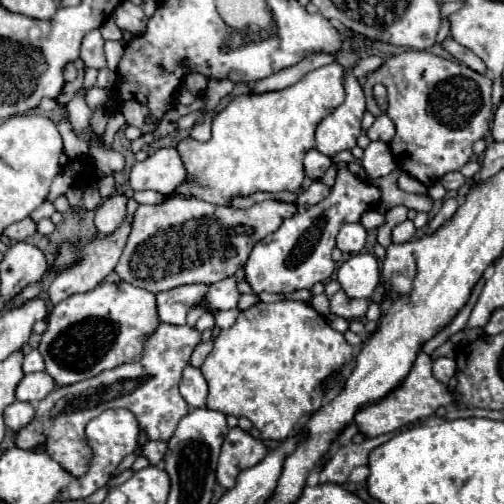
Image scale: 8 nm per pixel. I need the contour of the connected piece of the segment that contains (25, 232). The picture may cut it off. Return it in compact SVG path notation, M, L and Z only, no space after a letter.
M23 218L15 224L11 224L7 230L5 230L5 236L13 238L13 240L27 240L31 238L33 234L37 232L37 222L33 222L31 218Z

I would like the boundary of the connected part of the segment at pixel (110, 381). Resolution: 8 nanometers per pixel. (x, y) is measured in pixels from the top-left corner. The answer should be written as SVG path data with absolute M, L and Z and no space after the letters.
M159 324L155 334L147 338L143 358L139 362L121 364L89 380L55 388L47 398L43 398L35 406L33 422L17 432L15 444L19 448L33 448L37 444L45 444L53 460L57 460L71 474L81 476L87 470L91 458L91 452L83 440L85 424L109 408L131 410L139 420L141 428L147 432L149 440L167 442L175 434L179 420L189 412L189 404L179 392L179 380L183 368L189 364L193 348L199 342L199 330L193 326Z

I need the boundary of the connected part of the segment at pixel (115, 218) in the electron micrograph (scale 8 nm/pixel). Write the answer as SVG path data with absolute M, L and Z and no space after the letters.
M113 194L113 196L105 198L105 202L101 206L97 206L97 210L95 210L97 230L103 234L113 232L125 218L125 204L127 204L125 194Z

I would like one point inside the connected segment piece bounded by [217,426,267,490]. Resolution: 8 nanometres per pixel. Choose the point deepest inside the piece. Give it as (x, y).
(240, 451)

